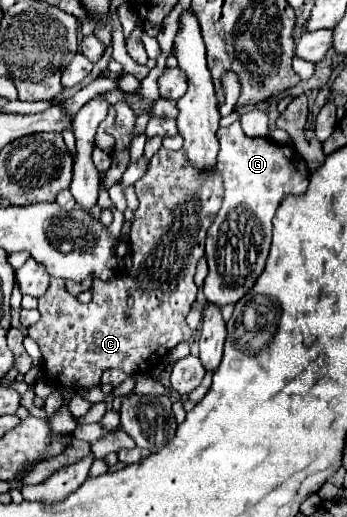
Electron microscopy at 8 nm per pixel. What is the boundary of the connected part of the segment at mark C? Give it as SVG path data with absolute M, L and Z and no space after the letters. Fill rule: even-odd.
M160 148L152 160L150 168L136 184L138 208L134 210L132 232L130 232L130 254L132 254L132 272L118 274L114 282L94 282L92 302L80 304L64 288L64 280L50 278L50 286L44 296L38 298L38 310L42 314L40 322L28 328L28 336L38 342L44 360L44 372L50 380L64 388L82 390L100 384L102 370L120 368L128 375L150 372L166 352L170 352L178 342L186 342L192 336L190 326L186 324L186 314L196 300L198 286L194 284L194 270L198 260L204 256L204 238L208 226L214 222L224 186L216 170L198 170L186 162L186 152ZM128 292L134 296L132 308L126 304Z

